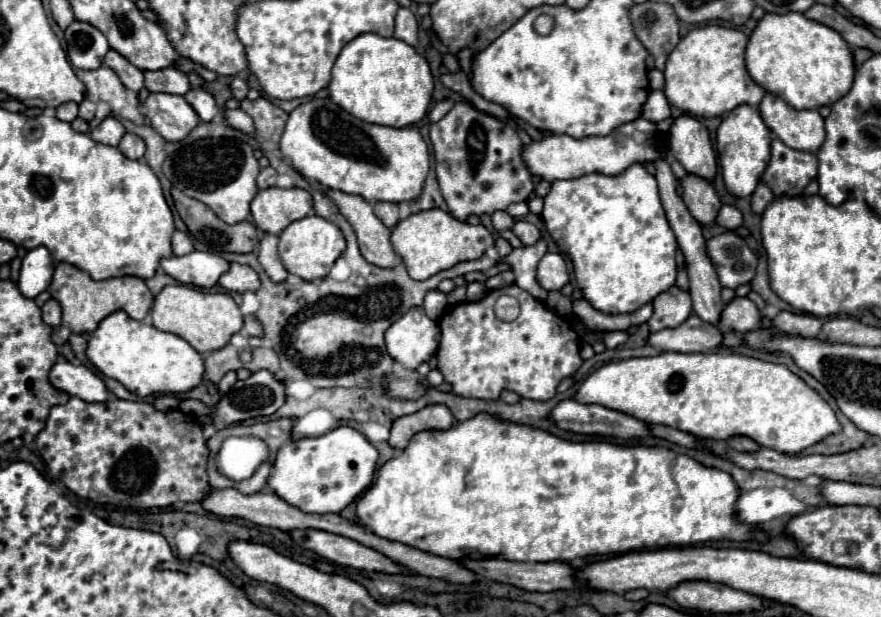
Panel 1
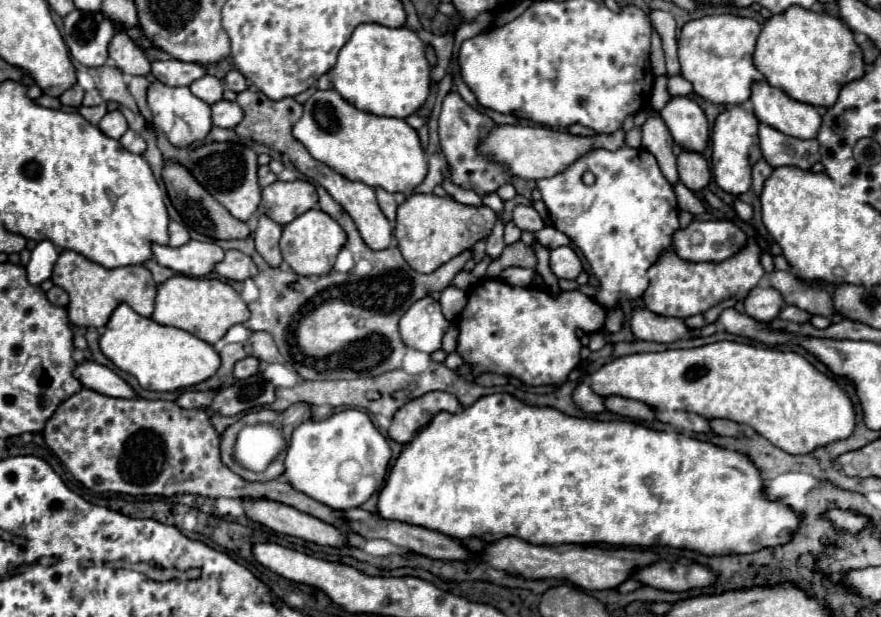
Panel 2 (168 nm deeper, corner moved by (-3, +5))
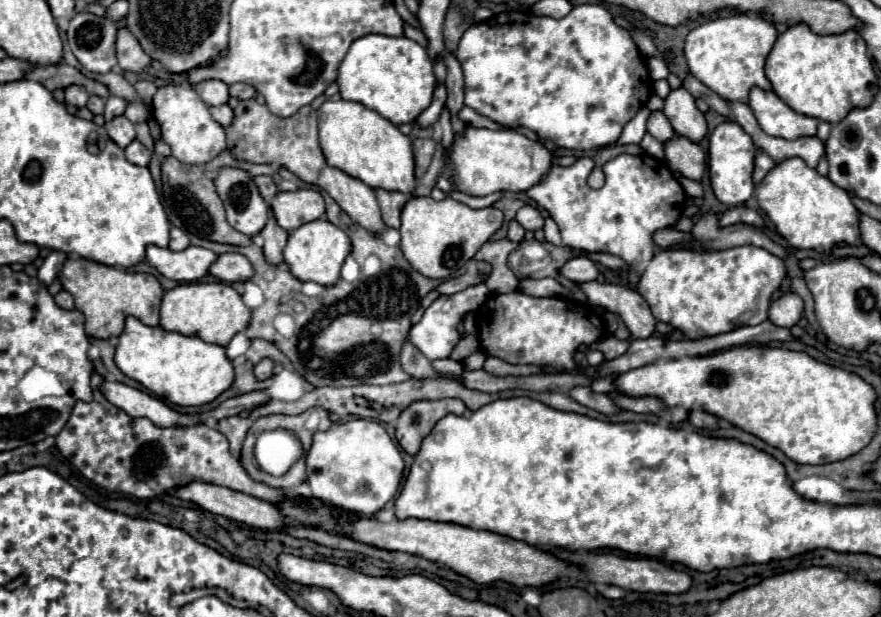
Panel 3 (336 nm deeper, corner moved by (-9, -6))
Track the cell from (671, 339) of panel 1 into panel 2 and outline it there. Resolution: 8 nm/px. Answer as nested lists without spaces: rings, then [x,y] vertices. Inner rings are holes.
[[[635,307],[629,319],[631,331],[641,341],[657,341],[657,343],[673,343],[687,333],[687,325],[677,317],[655,315],[649,309]]]

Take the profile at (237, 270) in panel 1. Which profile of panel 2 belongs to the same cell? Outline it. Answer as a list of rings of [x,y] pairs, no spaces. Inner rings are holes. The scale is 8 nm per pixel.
[[[229,249],[225,251],[223,261],[219,261],[215,265],[215,271],[225,277],[225,279],[233,279],[233,281],[245,281],[249,277],[255,277],[257,267],[253,263],[251,257],[247,257],[245,253],[237,251],[237,249]]]

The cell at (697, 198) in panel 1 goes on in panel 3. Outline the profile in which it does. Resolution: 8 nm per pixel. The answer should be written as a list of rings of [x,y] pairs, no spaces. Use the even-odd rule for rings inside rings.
[[[675,136],[665,144],[665,160],[671,170],[681,172],[689,180],[701,180],[705,174],[705,152],[699,144]]]

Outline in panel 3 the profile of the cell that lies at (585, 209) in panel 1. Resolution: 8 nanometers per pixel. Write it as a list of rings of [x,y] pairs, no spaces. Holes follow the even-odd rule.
[[[619,154],[603,164],[605,186],[601,190],[591,190],[587,186],[587,176],[593,166],[595,164],[591,158],[579,158],[573,166],[555,164],[539,184],[527,190],[527,196],[551,214],[561,230],[565,246],[607,252],[623,258],[627,262],[627,270],[615,270],[615,276],[629,282],[629,286],[637,286],[645,264],[657,252],[653,234],[661,228],[671,228],[677,224],[687,194],[673,178],[669,166],[649,154]]]

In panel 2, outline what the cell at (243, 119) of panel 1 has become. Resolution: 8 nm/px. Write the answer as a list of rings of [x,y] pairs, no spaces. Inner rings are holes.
[[[225,99],[211,105],[211,115],[213,115],[213,125],[229,129],[239,125],[239,121],[243,119],[243,111],[239,109],[239,105],[235,101],[225,101]]]

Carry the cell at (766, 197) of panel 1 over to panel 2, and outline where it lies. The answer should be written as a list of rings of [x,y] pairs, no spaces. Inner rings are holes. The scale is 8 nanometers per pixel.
[[[763,157],[753,165],[753,183],[751,183],[751,189],[755,191],[755,195],[761,193],[763,181],[771,175],[771,171],[773,171],[773,167],[771,167]]]

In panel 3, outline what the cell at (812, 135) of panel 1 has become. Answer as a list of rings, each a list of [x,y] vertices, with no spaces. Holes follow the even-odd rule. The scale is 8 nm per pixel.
[[[753,88],[749,94],[749,106],[759,126],[769,136],[795,140],[801,136],[815,136],[817,132],[817,118],[797,114],[773,90],[765,92],[761,88]]]

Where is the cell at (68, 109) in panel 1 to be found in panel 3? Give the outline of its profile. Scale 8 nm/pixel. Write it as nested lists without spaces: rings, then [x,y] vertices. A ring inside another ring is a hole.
[[[69,86],[65,88],[65,104],[71,104],[71,106],[77,106],[77,108],[83,108],[89,100],[89,94],[83,86]]]

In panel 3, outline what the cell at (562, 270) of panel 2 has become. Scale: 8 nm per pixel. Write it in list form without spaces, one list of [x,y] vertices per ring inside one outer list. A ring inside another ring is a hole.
[[[579,256],[579,258],[573,258],[573,260],[567,260],[563,266],[561,266],[561,276],[565,276],[567,280],[575,282],[575,284],[583,284],[583,282],[591,282],[597,278],[597,266],[595,262],[591,262],[589,258],[585,256]]]

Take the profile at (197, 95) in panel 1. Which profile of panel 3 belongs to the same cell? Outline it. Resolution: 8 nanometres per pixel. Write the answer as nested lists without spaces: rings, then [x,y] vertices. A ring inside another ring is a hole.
[[[205,80],[193,86],[207,106],[221,106],[229,100],[229,86],[221,80]]]

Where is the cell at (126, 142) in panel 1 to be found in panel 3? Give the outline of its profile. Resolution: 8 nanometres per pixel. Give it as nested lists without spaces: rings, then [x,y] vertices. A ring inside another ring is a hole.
[[[133,140],[133,142],[125,148],[125,156],[127,156],[129,162],[133,162],[133,164],[137,164],[137,166],[147,166],[149,160],[151,160],[149,150],[147,150],[141,142],[137,142],[137,140]]]

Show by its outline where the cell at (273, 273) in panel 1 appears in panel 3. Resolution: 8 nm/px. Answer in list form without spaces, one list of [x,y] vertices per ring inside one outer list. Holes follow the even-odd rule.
[[[269,216],[265,228],[261,230],[261,236],[265,240],[265,246],[263,246],[265,260],[269,260],[269,264],[275,264],[275,266],[281,264],[283,262],[283,248],[287,244],[289,232],[283,230],[273,216]]]

